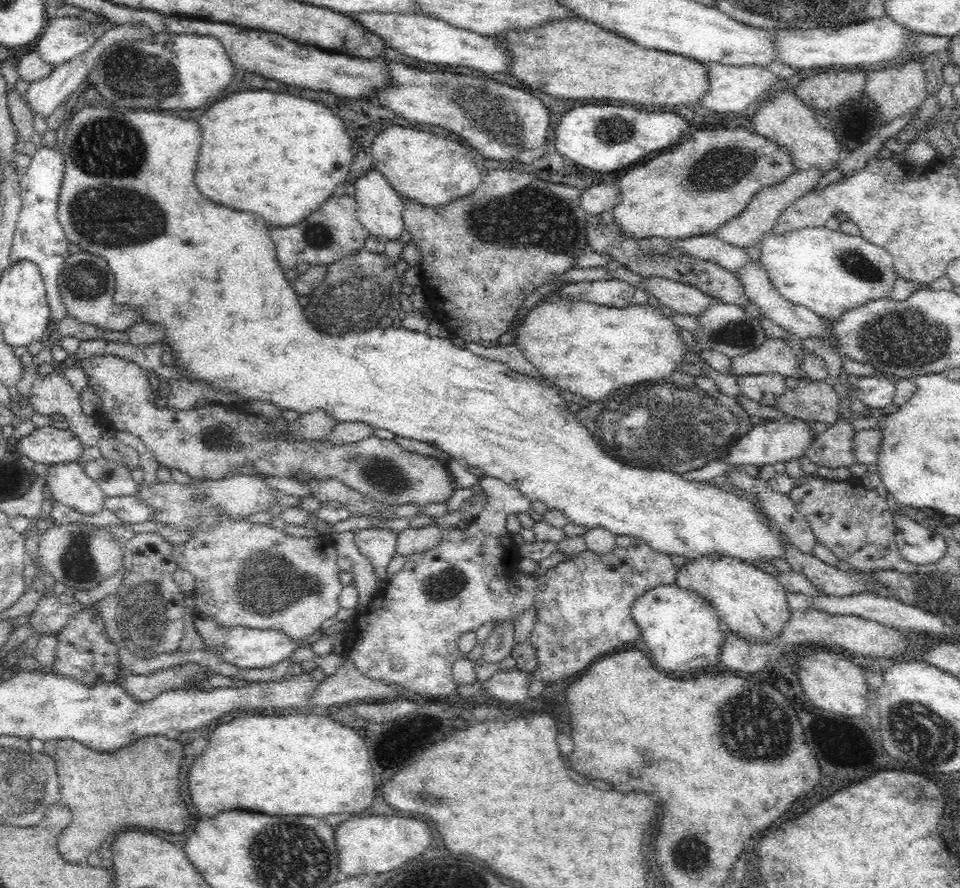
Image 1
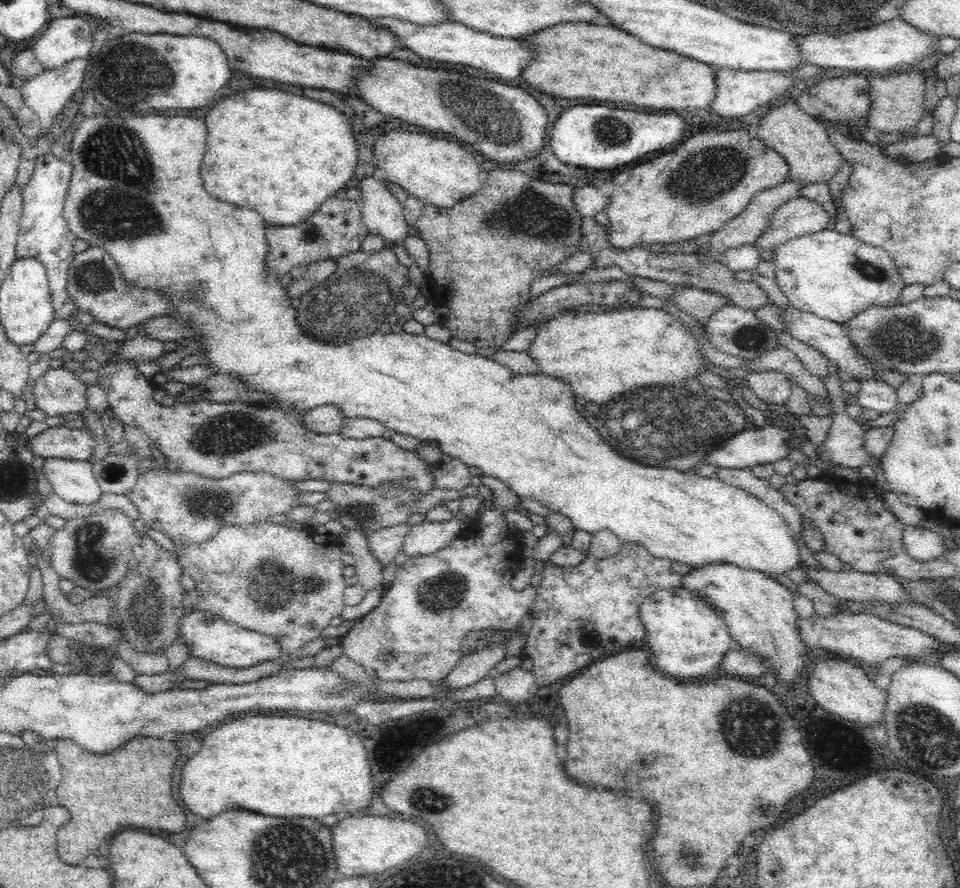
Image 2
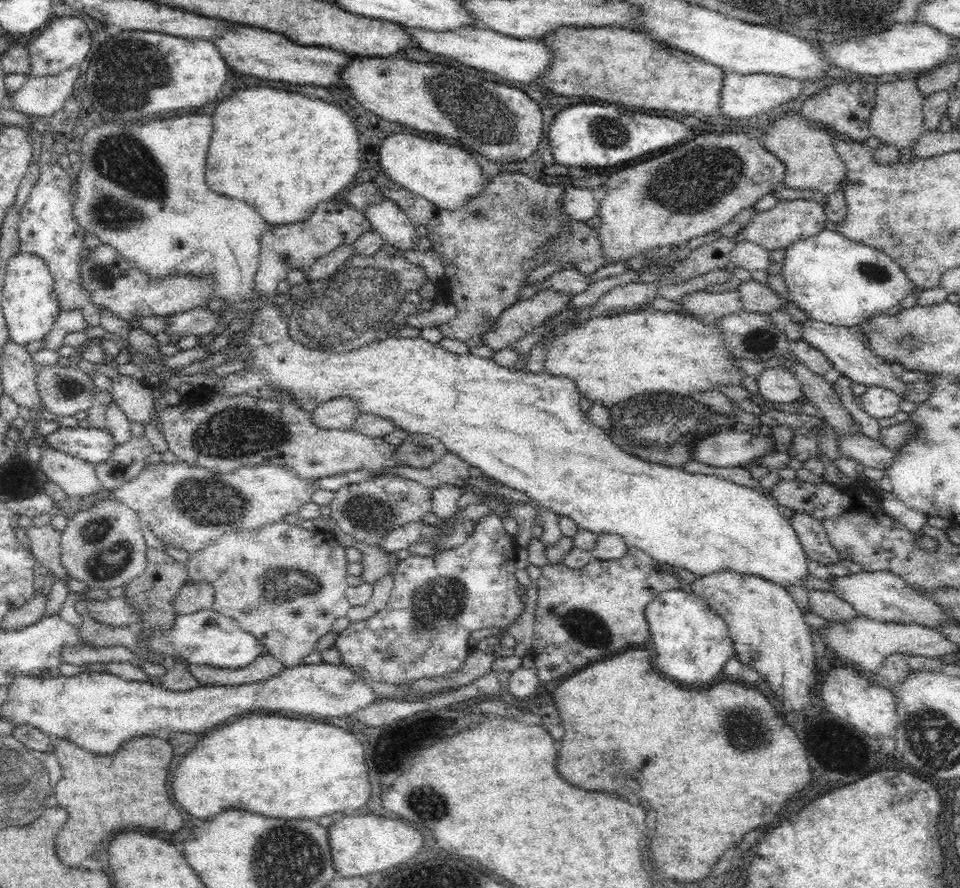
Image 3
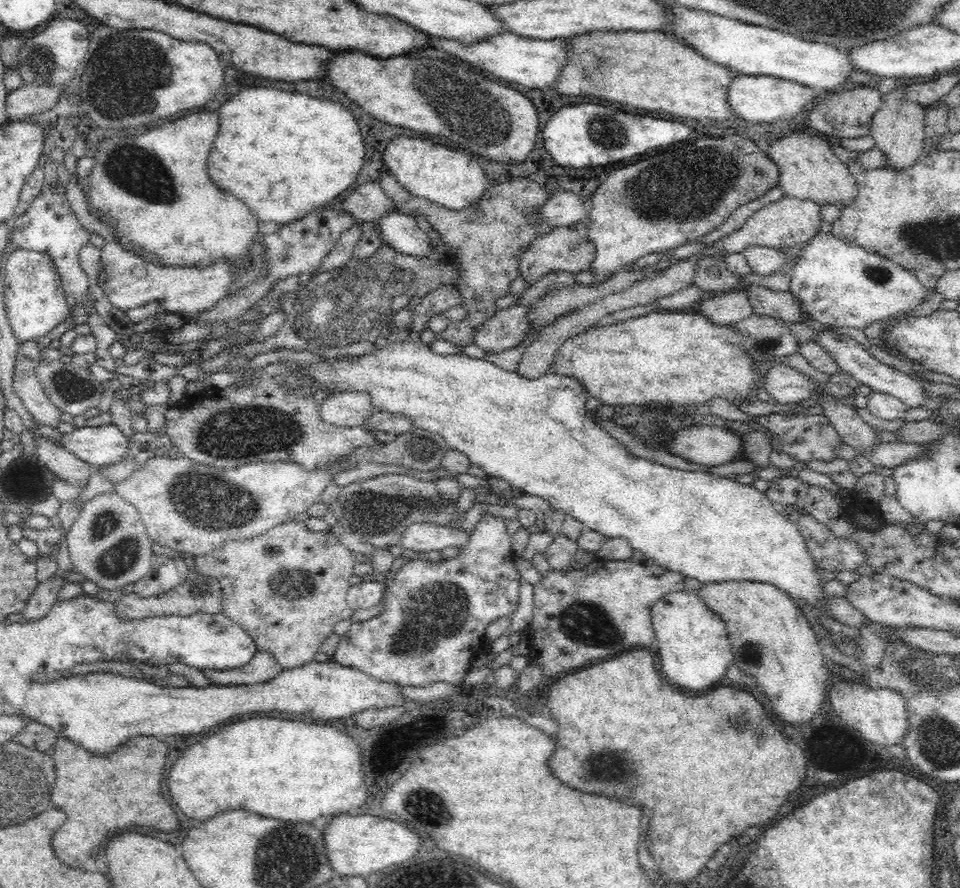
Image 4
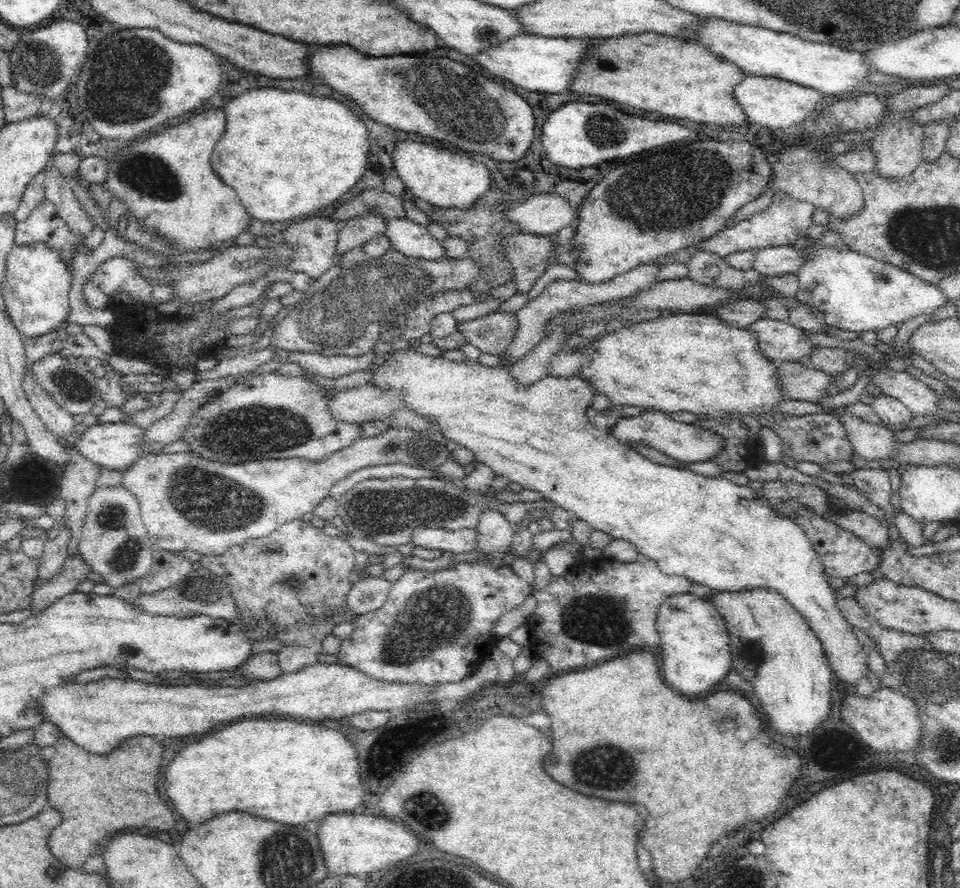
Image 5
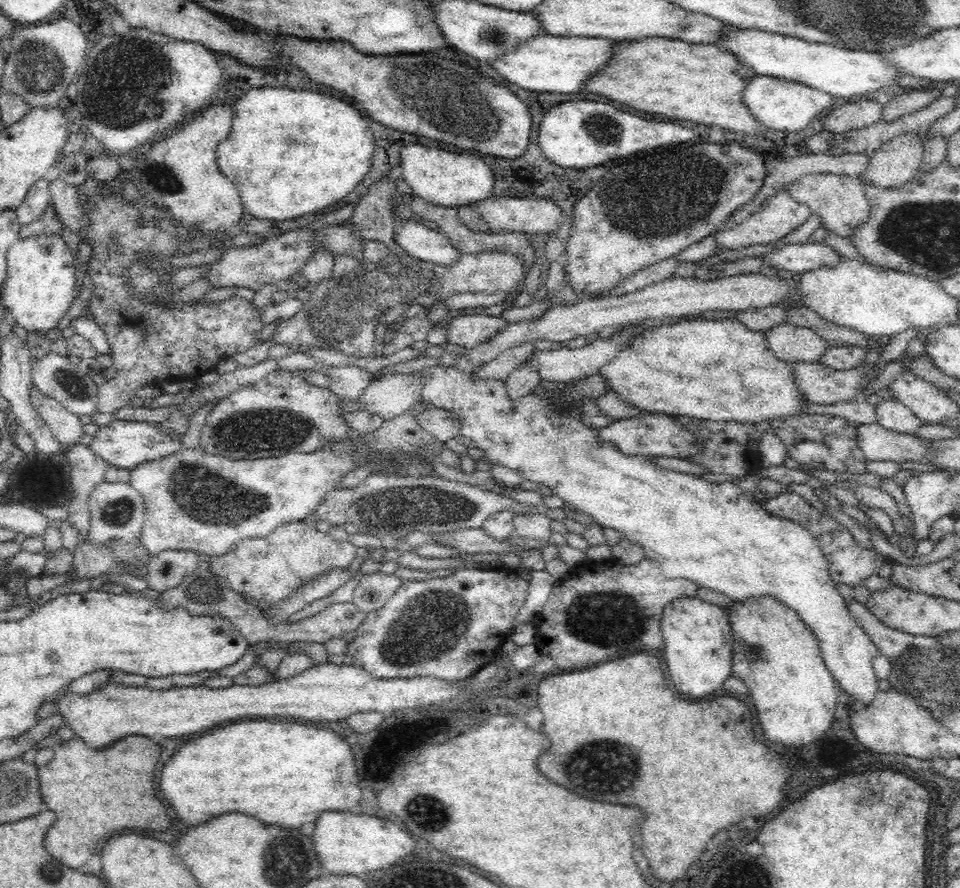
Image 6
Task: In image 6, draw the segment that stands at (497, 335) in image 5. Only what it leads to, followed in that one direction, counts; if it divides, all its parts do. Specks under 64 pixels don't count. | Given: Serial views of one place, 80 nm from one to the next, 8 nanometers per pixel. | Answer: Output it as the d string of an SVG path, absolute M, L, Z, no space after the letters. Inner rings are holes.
M481 311L467 312L444 324L445 340L449 344L461 346L465 349L472 348L480 342L490 340L506 324L507 322L501 320L501 318L487 316Z

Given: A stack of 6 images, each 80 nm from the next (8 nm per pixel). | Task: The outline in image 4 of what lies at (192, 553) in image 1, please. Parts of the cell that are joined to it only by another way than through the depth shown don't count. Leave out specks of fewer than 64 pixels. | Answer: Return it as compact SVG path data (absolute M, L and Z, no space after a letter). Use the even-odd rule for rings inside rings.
M295 520L283 522L255 537L234 541L228 539L219 549L210 554L195 557L192 572L215 578L223 592L223 613L237 622L250 635L257 651L265 651L274 656L284 670L314 661L314 655L340 620L352 619L352 611L347 603L347 592L351 587L348 576L357 563L354 552L343 545L330 530L313 531L305 522Z

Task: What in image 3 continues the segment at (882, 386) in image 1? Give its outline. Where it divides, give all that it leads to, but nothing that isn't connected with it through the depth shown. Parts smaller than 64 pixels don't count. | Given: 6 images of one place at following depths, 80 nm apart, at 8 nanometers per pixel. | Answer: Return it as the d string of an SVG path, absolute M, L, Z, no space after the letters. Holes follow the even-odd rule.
M867 387L861 395L861 407L867 412L867 416L875 418L888 418L900 412L900 397L884 387Z

